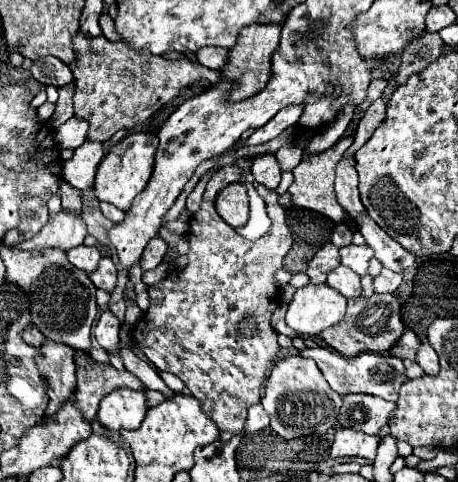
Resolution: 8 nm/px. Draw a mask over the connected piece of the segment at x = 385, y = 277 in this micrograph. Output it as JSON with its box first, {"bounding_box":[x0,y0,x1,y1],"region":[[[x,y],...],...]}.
{"bounding_box":[374,267,404,293],"region":[[[384,267],[382,273],[374,279],[374,291],[376,293],[394,293],[400,287],[402,279],[404,279],[402,271],[396,273],[396,271],[390,271]]]}

